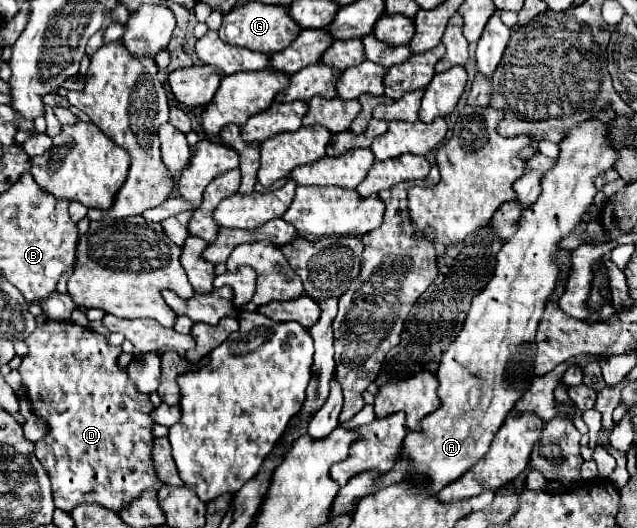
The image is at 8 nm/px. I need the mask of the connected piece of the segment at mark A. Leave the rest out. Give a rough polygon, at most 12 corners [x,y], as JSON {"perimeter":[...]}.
{"perimeter":[[613,109],[571,127],[443,353],[401,461],[437,493],[527,389],[559,241],[617,161]]}

